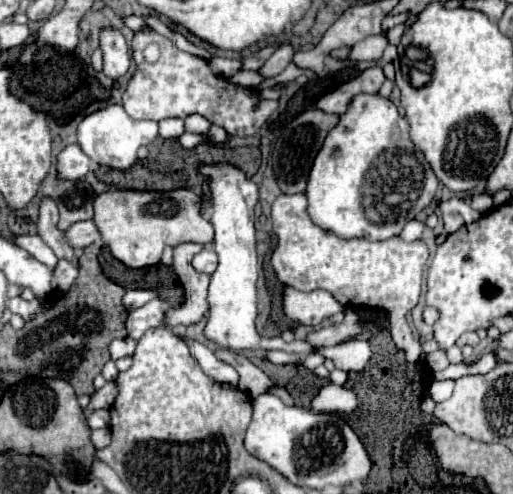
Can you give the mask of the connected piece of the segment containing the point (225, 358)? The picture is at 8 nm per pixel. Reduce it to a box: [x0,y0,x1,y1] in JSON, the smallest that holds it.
[214,348,272,398]

